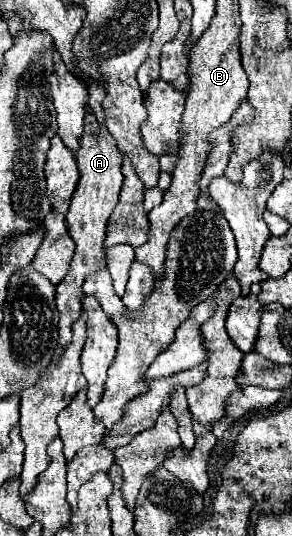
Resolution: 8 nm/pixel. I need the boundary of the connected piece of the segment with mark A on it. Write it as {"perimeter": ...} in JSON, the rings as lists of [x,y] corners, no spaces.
{"perimeter":[[[89,113],[85,115],[85,131],[81,137],[81,149],[77,153],[77,167],[79,167],[79,183],[71,197],[69,213],[65,215],[69,225],[69,235],[75,241],[75,255],[69,265],[69,273],[65,279],[57,285],[57,311],[61,315],[59,319],[59,347],[55,349],[55,357],[63,353],[63,347],[71,341],[71,325],[81,315],[81,301],[83,301],[83,279],[89,273],[95,273],[107,265],[105,259],[105,229],[107,221],[119,201],[119,191],[123,185],[123,173],[121,173],[121,153],[117,149],[115,139],[109,135],[107,127],[99,125],[97,119]]]}

